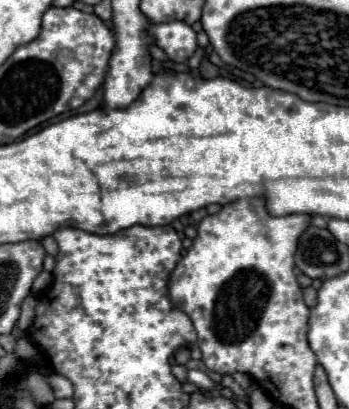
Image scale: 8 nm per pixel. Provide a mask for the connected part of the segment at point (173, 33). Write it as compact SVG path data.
M172 21L172 23L150 25L148 33L174 63L186 63L196 51L196 33L186 23Z

